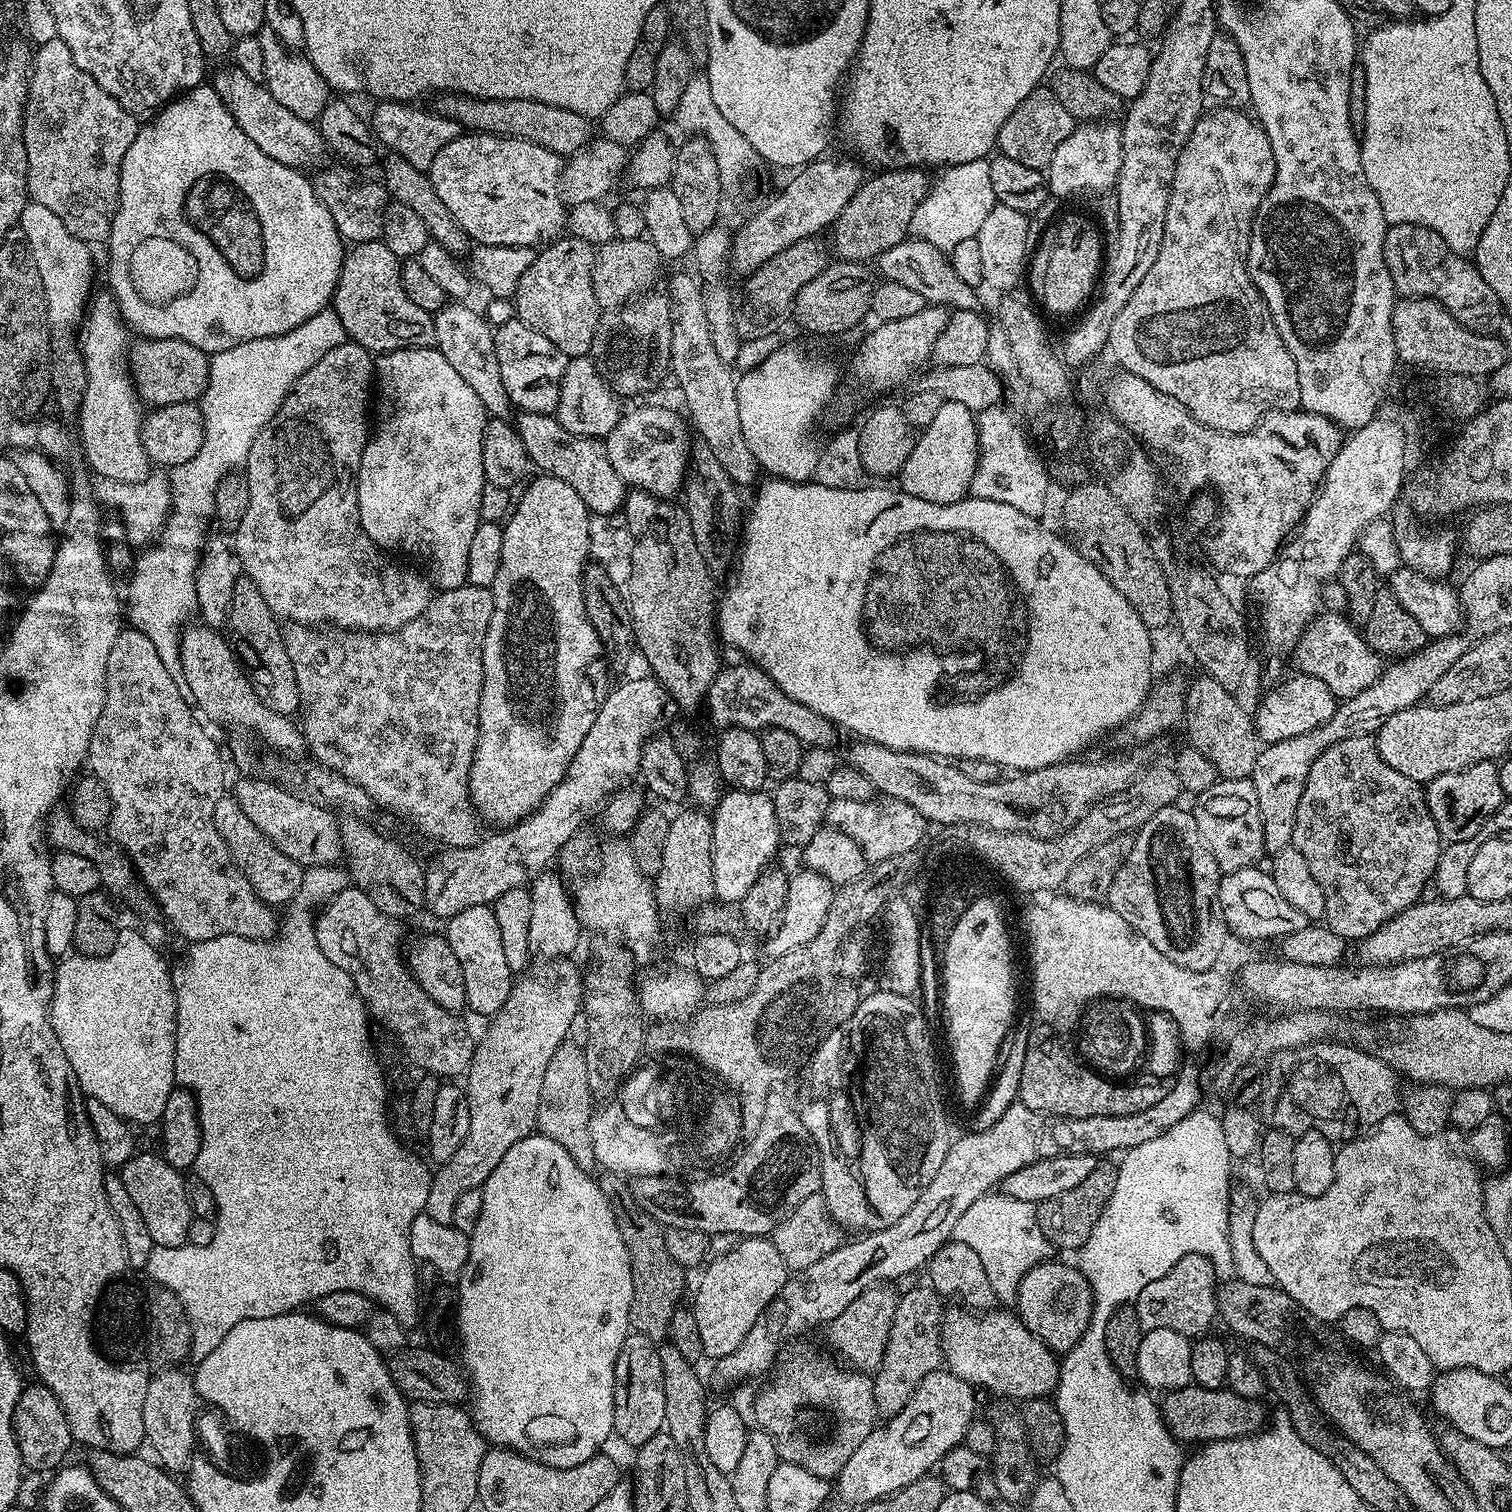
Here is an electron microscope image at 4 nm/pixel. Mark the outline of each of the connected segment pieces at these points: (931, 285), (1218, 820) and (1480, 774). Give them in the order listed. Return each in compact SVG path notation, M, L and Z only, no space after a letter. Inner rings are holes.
M913 238L898 242L898 246L890 246L890 250L879 256L879 264L879 275L883 279L918 290L918 294L922 294L922 298L929 305L943 306L949 310L973 310L977 307L977 289L958 278L946 252L935 248L930 242Z
M1221 779L1214 786L1196 797L1196 804L1192 806L1195 822L1198 823L1199 833L1207 849L1214 855L1214 860L1220 867L1221 873L1251 868L1259 865L1265 857L1265 834L1262 831L1261 810L1258 807L1257 791L1254 790L1251 779L1226 780Z
M1490 760L1471 764L1462 770L1438 774L1438 778L1428 781L1426 795L1430 814L1438 826L1441 837L1450 844L1480 836L1486 821L1506 799L1499 767Z

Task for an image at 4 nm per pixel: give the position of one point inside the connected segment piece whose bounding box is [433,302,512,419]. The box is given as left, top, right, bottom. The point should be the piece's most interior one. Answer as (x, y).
(462, 337)

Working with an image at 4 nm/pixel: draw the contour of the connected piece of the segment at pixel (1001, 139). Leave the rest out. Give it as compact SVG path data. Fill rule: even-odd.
M1041 86L1032 91L1025 100L1002 122L1002 130L996 139L999 155L1014 158L1014 162L1022 162L1022 166L1047 169L1050 158L1054 158L1054 150L1070 138L1074 121L1071 114L1058 102L1051 87Z

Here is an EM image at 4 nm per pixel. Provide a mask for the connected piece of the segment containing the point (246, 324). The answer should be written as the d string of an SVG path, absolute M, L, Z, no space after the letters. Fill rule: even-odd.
M201 82L197 88L189 88L187 92L169 100L152 118L145 128L143 125L137 131L134 142L130 142L130 150L126 150L126 158L122 158L120 201L106 241L109 284L107 287L116 298L116 305L120 307L125 325L133 333L140 332L136 334L141 337L153 340L178 338L211 354L230 350L230 346L238 346L254 338L281 336L302 326L302 322L329 307L330 301L336 295L340 271L344 269L346 244L340 239L338 226L334 226L330 210L326 210L326 206L316 196L313 181L307 180L303 171L286 166L282 162L274 162L270 154L262 154L262 150L258 150L258 146L254 146L254 142L250 142L250 138L242 134L242 126L234 122L230 110L224 105L216 89L207 83Z

